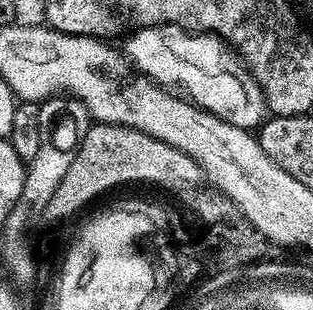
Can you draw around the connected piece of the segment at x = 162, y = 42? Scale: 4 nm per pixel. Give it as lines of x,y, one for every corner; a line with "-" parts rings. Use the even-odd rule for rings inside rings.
169,23
133,30
127,39
126,54
141,75
149,75
161,85
179,89
197,107
230,125
256,129
264,123
264,91
256,84
256,78
238,58
237,52
223,39
207,33
185,31

